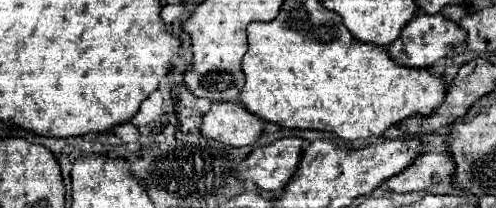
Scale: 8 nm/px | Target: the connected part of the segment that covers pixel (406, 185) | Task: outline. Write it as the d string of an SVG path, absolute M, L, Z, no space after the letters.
M422 152L400 174L394 174L384 182L390 192L424 192L432 184L442 182L452 174L454 166L446 152Z

